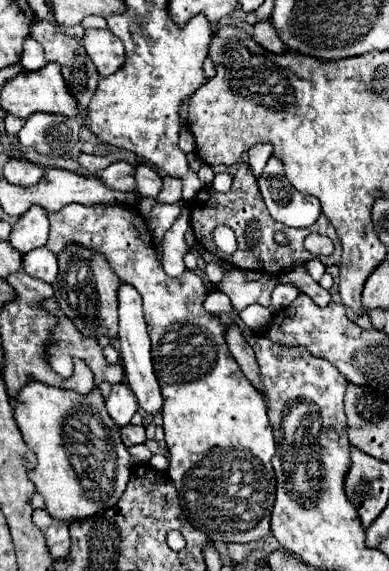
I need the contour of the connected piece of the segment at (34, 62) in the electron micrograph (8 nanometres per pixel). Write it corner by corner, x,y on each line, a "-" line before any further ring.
27,36
25,42
23,42
23,54
21,54
21,66
27,68
27,70
37,70
37,68
43,68
47,64
45,60
45,54
43,54
43,46

